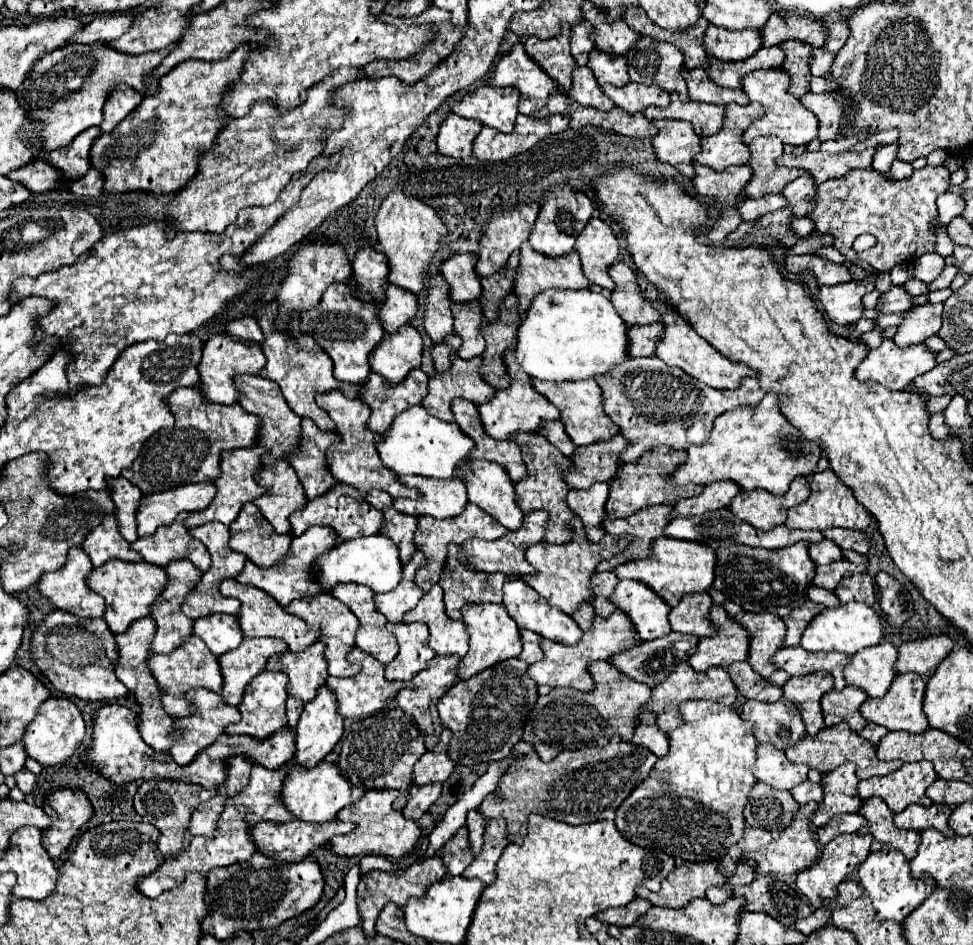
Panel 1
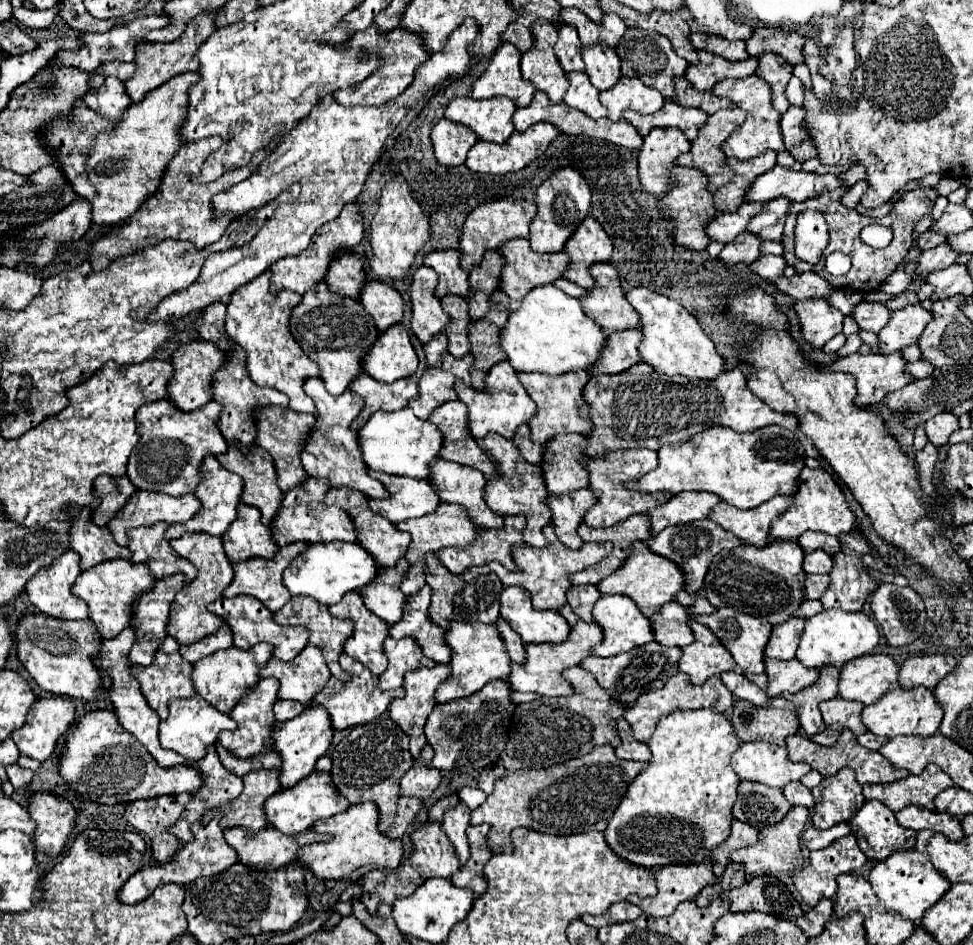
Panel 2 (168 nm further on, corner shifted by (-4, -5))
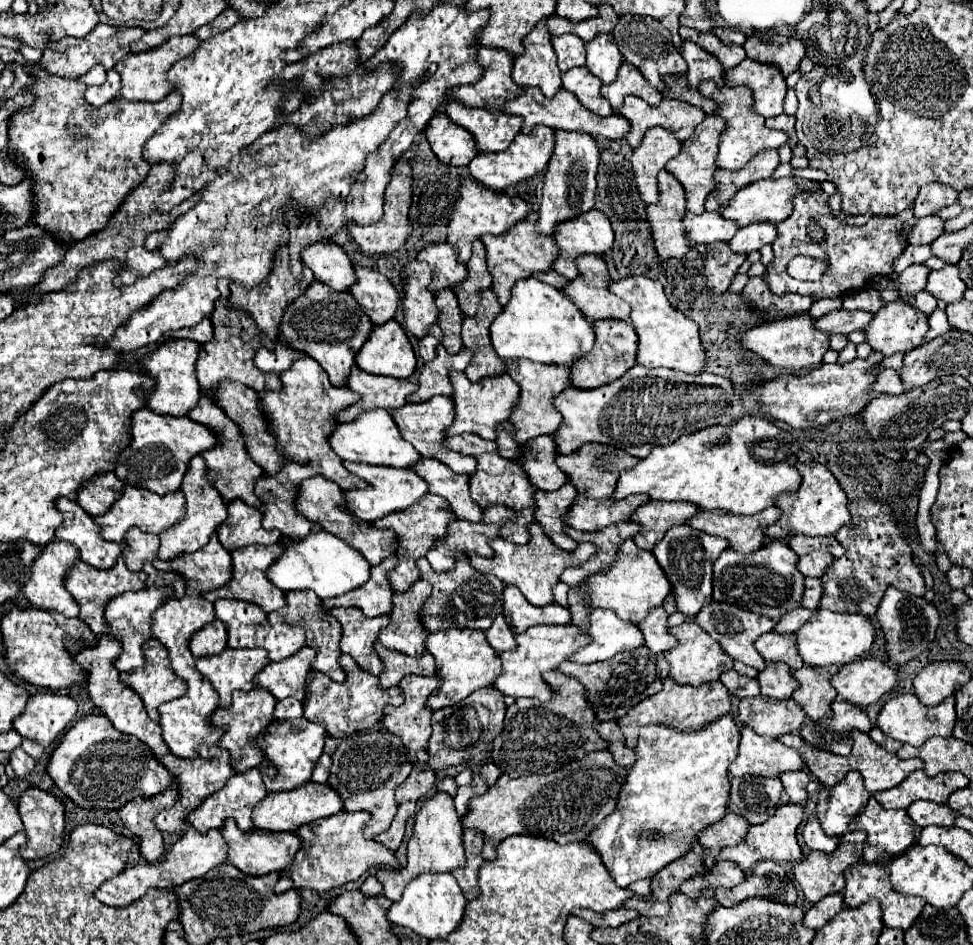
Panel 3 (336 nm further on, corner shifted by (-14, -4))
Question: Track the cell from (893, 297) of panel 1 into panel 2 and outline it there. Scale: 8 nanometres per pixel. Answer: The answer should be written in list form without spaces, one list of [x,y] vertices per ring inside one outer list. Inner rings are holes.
[[[859,302],[853,308],[851,318],[857,322],[857,326],[861,330],[869,330],[869,332],[877,334],[889,320],[889,314],[891,314],[889,308],[879,302]]]

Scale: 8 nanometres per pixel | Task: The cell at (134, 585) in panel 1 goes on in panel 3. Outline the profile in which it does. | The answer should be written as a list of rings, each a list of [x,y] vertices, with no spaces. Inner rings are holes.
[[[119,557],[115,567],[111,567],[111,569],[95,569],[95,567],[85,565],[83,561],[77,561],[75,567],[71,567],[71,573],[65,579],[65,587],[81,607],[81,615],[79,615],[81,621],[85,621],[91,627],[93,633],[103,635],[107,631],[107,619],[105,619],[107,603],[113,597],[117,597],[117,595],[121,595],[121,593],[125,593],[129,589],[143,589],[145,581],[147,581],[147,573],[129,571],[123,557]]]

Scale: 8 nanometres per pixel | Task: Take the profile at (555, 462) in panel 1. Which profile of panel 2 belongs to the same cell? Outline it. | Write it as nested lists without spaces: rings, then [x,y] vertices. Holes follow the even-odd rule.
[[[487,434],[483,438],[477,438],[477,444],[501,470],[501,478],[497,476],[495,480],[489,480],[485,484],[485,504],[493,512],[499,512],[499,514],[523,514],[527,518],[527,526],[523,528],[523,542],[529,546],[535,546],[535,548],[547,546],[549,542],[543,536],[541,528],[545,524],[549,524],[551,514],[549,514],[549,508],[545,506],[547,490],[545,490],[545,482],[541,478],[541,468],[525,462],[521,458],[517,446],[511,440],[501,438],[499,434]]]

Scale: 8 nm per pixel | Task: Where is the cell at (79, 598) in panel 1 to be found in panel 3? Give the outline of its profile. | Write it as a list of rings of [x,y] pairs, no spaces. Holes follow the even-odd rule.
[[[53,539],[53,541],[43,549],[43,553],[35,559],[31,579],[29,579],[27,585],[23,587],[23,593],[25,593],[25,597],[29,599],[29,603],[31,603],[33,607],[39,607],[39,609],[57,611],[57,613],[61,613],[61,615],[65,615],[65,617],[77,617],[77,615],[79,615],[79,605],[77,605],[77,601],[67,593],[67,587],[65,587],[65,577],[67,577],[67,573],[71,571],[71,567],[75,565],[75,561],[79,561],[79,551],[75,549],[75,545]]]

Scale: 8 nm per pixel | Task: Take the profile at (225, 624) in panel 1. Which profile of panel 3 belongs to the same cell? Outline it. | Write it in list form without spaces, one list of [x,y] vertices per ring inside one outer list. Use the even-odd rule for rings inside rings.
[[[213,621],[199,633],[191,637],[189,649],[193,657],[213,657],[215,653],[223,653],[227,647],[227,627],[221,621]]]

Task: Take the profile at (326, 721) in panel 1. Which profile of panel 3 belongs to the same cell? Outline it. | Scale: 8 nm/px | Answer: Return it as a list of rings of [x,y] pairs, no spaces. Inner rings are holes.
[[[289,719],[289,721],[273,721],[257,739],[257,745],[265,751],[265,757],[277,767],[275,779],[267,779],[267,791],[291,791],[307,783],[313,775],[315,763],[323,755],[323,745],[327,739],[327,731],[323,725],[311,723],[307,719]]]

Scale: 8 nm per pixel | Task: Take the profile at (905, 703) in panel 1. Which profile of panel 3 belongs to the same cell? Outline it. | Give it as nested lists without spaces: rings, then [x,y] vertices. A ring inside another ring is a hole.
[[[913,693],[897,695],[881,707],[881,711],[877,715],[877,725],[885,735],[889,735],[901,743],[909,743],[913,747],[923,745],[933,735],[951,737],[951,731],[955,727],[955,697],[947,697],[947,701],[941,701],[935,707],[925,707]]]

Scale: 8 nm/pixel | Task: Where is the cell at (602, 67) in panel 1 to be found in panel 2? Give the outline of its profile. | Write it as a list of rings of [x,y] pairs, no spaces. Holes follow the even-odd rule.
[[[595,44],[583,48],[581,54],[585,62],[585,72],[599,92],[609,90],[621,78],[621,60],[613,48],[605,44]]]

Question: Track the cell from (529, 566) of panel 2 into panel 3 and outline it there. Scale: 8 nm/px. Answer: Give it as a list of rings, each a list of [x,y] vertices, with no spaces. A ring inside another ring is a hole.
[[[539,523],[529,525],[529,533],[531,533],[531,539],[529,539],[527,545],[515,545],[515,543],[509,543],[509,541],[505,541],[505,539],[501,539],[501,537],[491,539],[489,545],[491,545],[493,551],[495,551],[495,557],[491,557],[491,559],[479,557],[479,555],[475,555],[475,553],[467,553],[467,555],[469,555],[471,565],[473,565],[477,571],[493,573],[493,575],[497,575],[503,583],[507,583],[507,585],[517,585],[517,587],[521,589],[521,593],[525,595],[525,599],[527,599],[531,605],[543,607],[543,605],[549,605],[549,603],[553,601],[553,587],[559,583],[559,577],[561,577],[563,569],[581,565],[581,561],[579,561],[573,553],[559,549],[559,547],[543,533],[543,527],[541,527]]]

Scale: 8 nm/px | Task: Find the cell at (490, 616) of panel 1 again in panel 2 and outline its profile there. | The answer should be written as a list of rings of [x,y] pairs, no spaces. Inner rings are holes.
[[[451,622],[445,632],[445,644],[451,648],[451,678],[441,682],[435,692],[435,700],[439,704],[453,702],[457,698],[467,698],[481,690],[487,682],[495,678],[507,678],[509,676],[509,656],[505,656],[505,646],[501,642],[501,636],[493,630],[493,626],[485,626],[479,622],[463,624],[463,622]]]

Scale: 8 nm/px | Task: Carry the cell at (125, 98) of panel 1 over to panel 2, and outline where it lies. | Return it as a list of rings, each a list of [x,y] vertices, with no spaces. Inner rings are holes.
[[[109,76],[101,88],[89,90],[83,96],[83,102],[85,102],[85,106],[89,106],[91,110],[99,112],[103,118],[109,118],[109,120],[121,118],[121,114],[131,104],[129,96],[125,94],[123,82],[113,76]]]

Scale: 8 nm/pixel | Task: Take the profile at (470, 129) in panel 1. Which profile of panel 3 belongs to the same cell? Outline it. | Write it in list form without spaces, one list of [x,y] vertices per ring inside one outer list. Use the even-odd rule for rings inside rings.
[[[435,115],[429,121],[429,129],[425,133],[433,153],[441,163],[469,165],[469,161],[477,155],[475,137],[471,137],[467,129],[451,123],[447,115]]]

